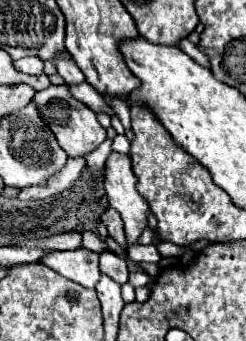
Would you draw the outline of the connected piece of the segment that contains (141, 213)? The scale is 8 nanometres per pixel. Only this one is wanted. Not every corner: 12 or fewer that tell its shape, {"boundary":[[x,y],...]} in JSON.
{"boundary":[[129,155],[107,159],[105,195],[121,213],[127,247],[147,227],[147,201],[135,189]]}

